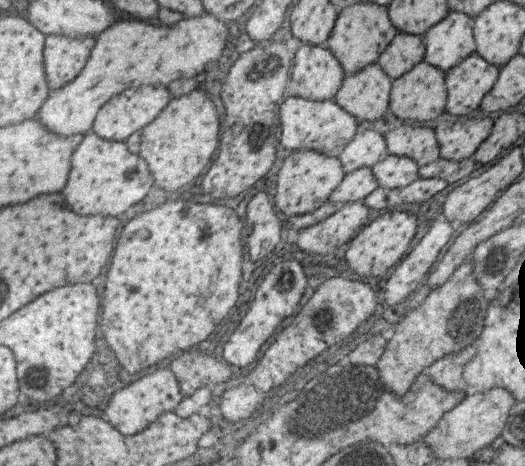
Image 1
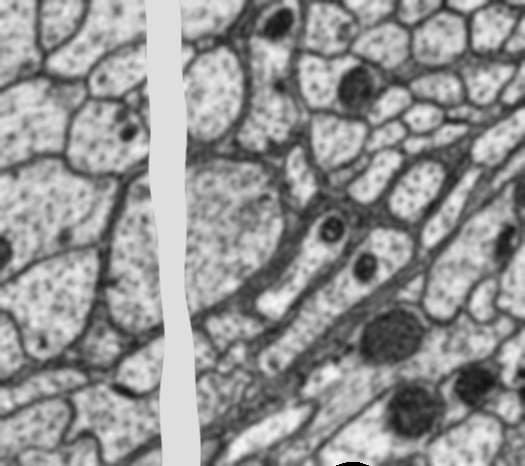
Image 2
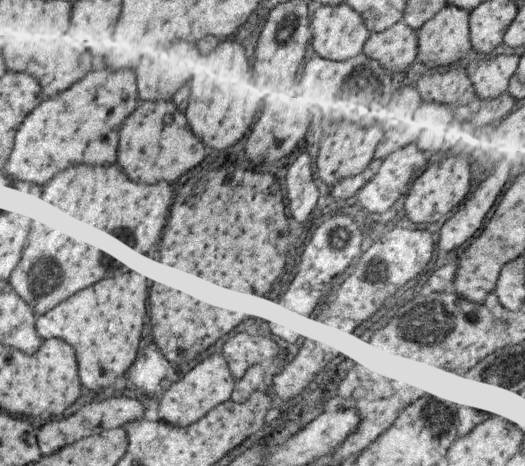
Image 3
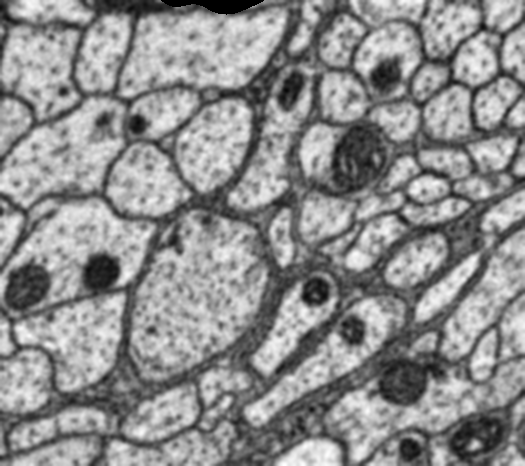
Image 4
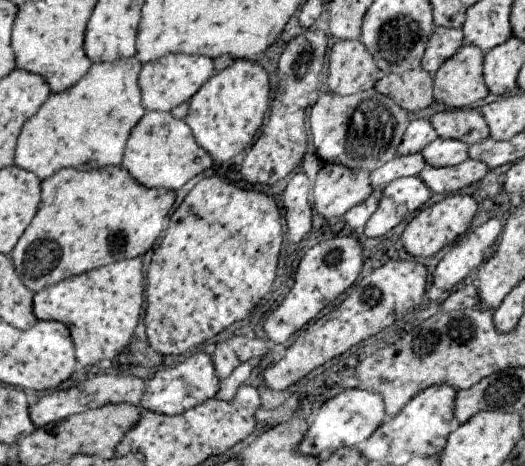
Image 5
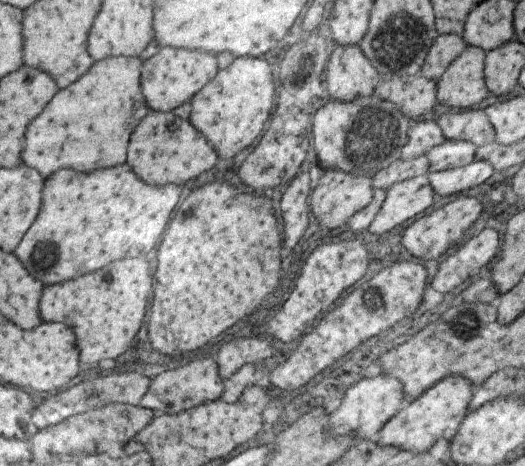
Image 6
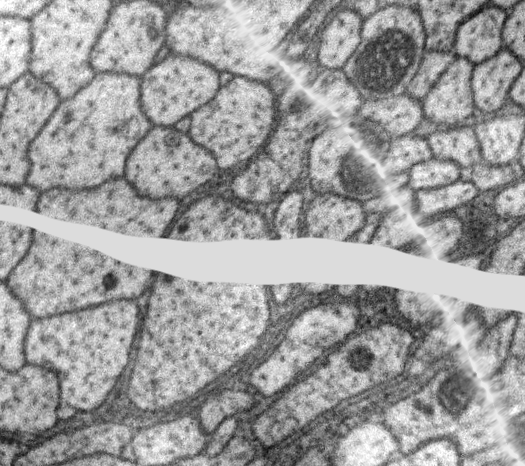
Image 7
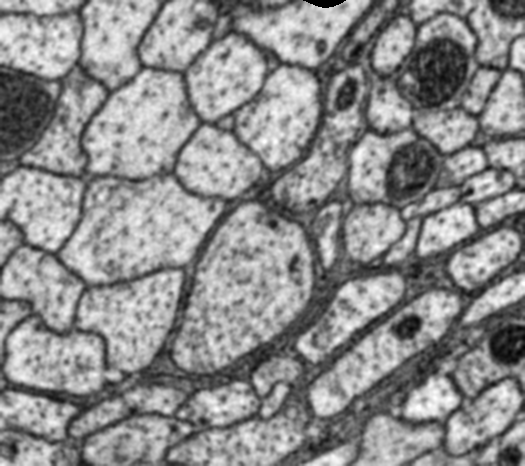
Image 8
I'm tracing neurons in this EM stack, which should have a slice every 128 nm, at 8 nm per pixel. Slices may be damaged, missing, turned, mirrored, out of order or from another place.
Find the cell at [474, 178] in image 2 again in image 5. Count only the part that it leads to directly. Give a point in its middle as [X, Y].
[462, 259]

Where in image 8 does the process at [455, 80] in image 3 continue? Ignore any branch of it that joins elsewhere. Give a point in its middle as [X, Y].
[515, 155]

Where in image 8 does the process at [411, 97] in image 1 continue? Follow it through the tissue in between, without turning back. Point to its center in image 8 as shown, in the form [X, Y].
[505, 113]

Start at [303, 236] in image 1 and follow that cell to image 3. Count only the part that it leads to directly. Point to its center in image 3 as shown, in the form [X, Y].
[380, 194]

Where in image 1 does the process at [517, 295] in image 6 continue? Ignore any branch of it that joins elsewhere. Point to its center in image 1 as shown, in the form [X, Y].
[447, 373]

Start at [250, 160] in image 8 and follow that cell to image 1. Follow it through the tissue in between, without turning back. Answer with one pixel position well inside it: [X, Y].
[105, 179]

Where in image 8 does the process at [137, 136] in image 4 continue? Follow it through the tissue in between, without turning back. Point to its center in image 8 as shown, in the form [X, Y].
[230, 72]

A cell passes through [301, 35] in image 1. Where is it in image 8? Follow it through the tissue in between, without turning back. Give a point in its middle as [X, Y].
[395, 43]

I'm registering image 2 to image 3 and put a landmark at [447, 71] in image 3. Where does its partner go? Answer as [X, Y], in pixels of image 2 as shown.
[444, 78]

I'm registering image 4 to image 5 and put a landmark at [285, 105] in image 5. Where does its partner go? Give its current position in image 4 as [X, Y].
[275, 139]

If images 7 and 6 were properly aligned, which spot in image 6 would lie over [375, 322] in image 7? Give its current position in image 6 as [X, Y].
[392, 264]

